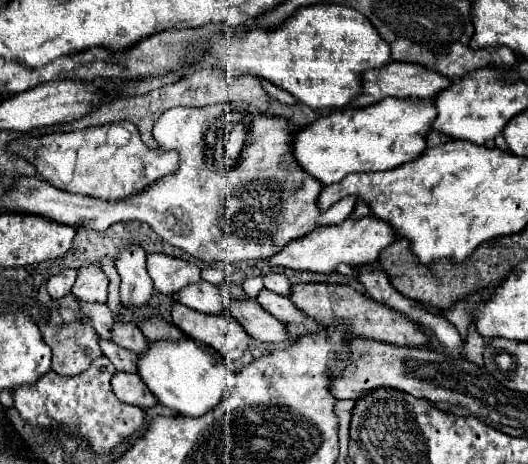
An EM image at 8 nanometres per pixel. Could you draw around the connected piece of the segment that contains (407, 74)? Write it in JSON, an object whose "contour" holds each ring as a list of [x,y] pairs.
{"contour":[[[392,61],[390,65],[384,65],[380,69],[366,69],[362,73],[362,93],[350,103],[350,107],[368,107],[368,105],[378,103],[378,101],[382,101],[386,97],[396,97],[396,99],[408,99],[408,97],[432,99],[442,89],[446,89],[450,83],[452,83],[450,79],[440,77],[438,73],[432,73],[432,69],[424,69],[422,65]]]}

